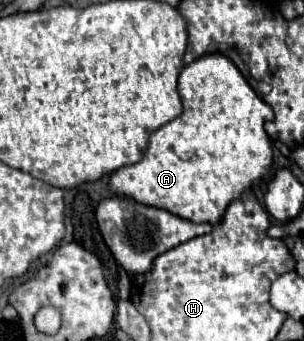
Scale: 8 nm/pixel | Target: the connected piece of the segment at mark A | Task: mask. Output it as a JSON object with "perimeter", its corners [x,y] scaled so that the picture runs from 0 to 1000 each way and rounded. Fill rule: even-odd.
{"perimeter":[[[688,155],[609,191],[589,220],[589,279],[602,331],[503,384],[470,466],[385,496],[365,513],[359,548],[378,572],[411,572],[451,595],[563,619],[615,648],[720,660],[760,589],[793,584],[806,566],[878,537],[898,496],[898,437],[872,390],[872,361],[905,343],[891,314],[859,296],[766,179],[727,155]]]}

